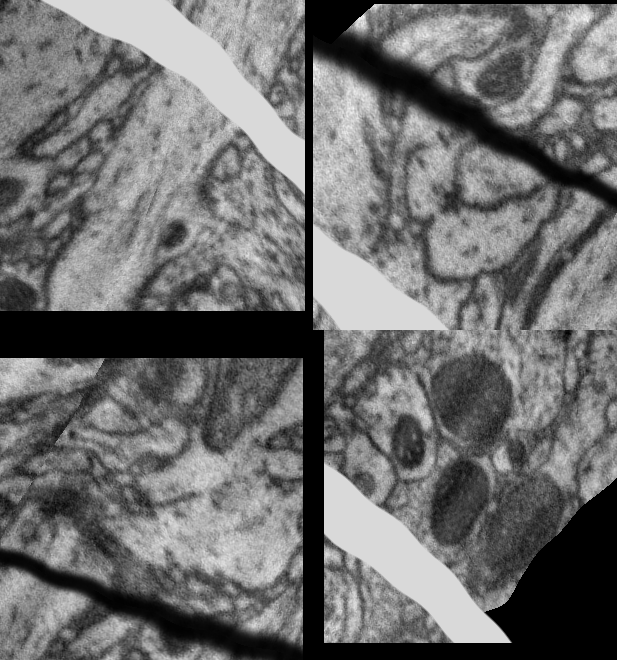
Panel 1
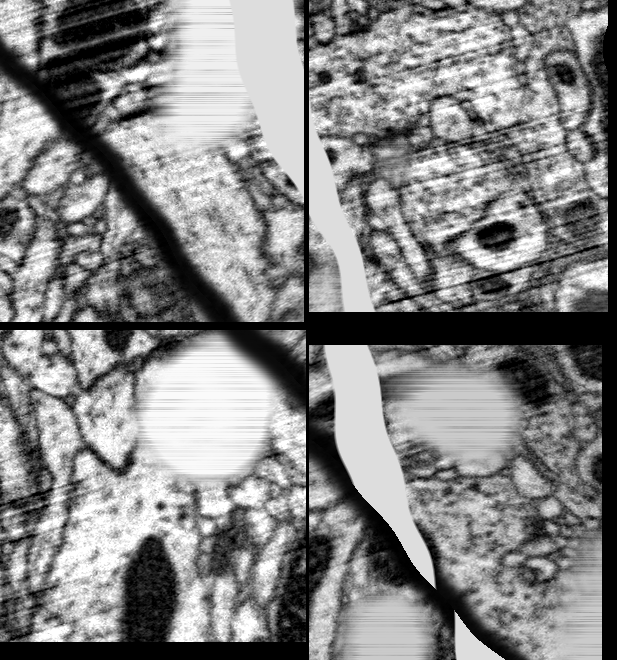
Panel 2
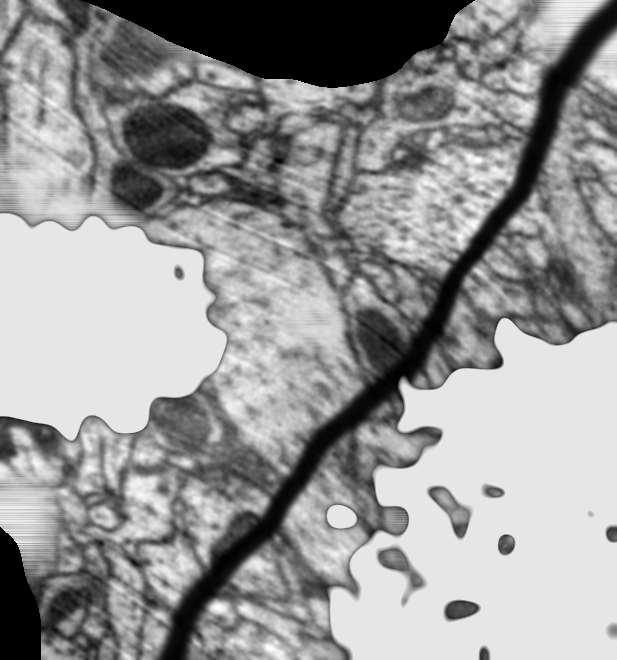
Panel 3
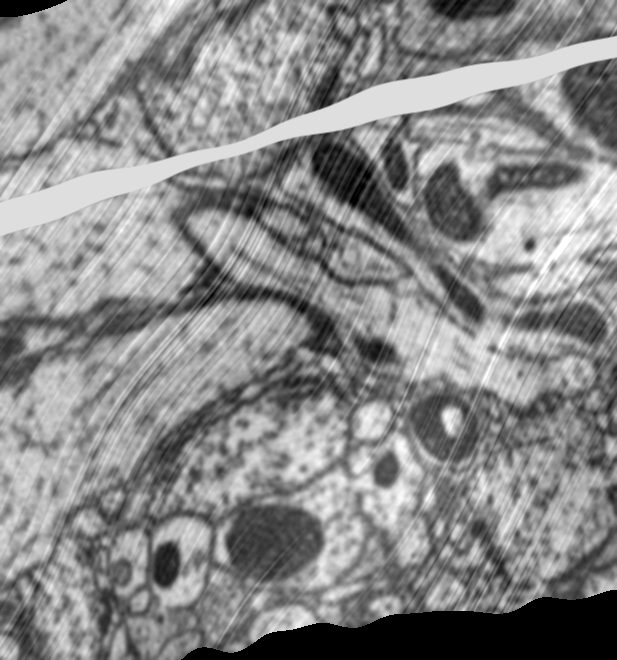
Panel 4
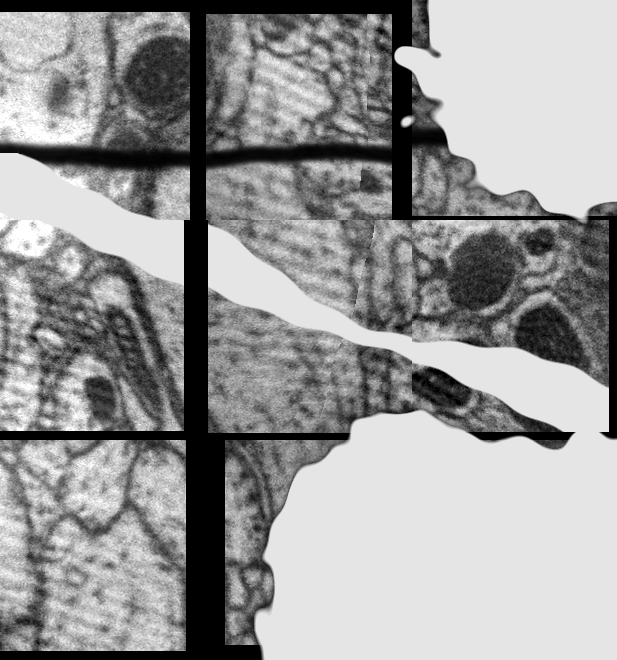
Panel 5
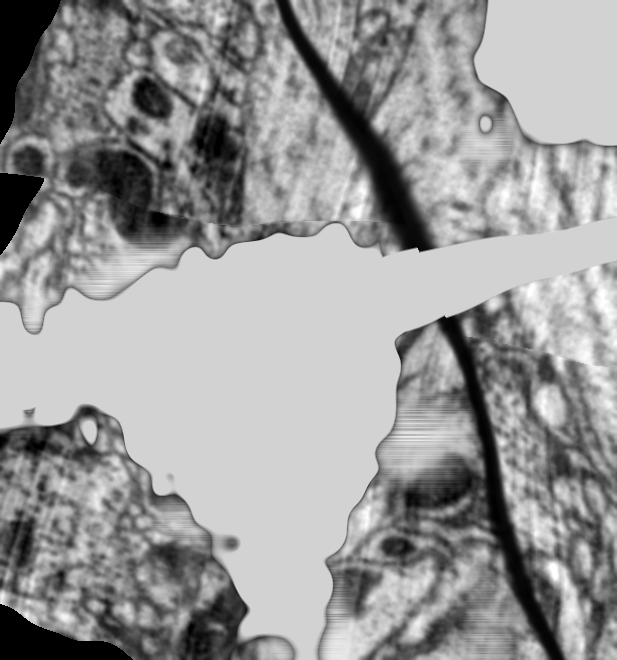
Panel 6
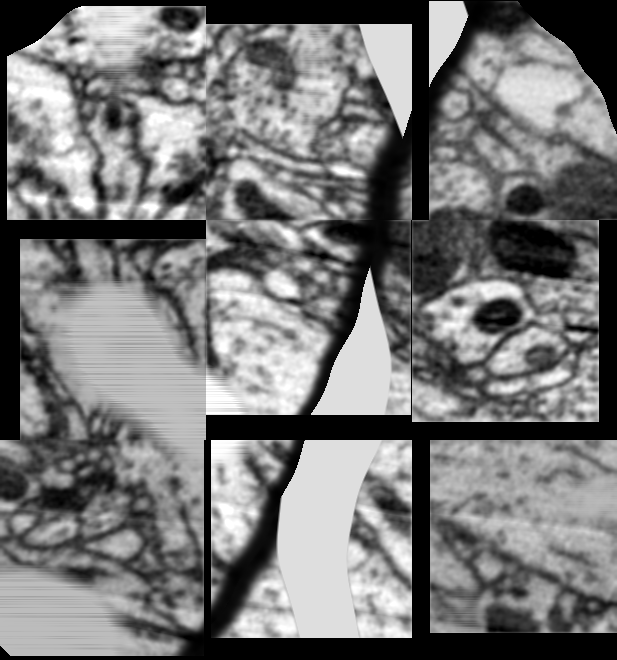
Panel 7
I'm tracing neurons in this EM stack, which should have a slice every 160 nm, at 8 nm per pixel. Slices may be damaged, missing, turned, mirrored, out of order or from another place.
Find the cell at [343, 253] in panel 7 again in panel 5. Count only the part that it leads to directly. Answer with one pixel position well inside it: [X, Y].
[378, 188]

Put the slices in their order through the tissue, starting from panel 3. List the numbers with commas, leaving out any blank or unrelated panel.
3, 2, 5, 1, 7, 6, 4

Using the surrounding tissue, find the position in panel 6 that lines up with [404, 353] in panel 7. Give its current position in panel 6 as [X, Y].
[240, 207]

